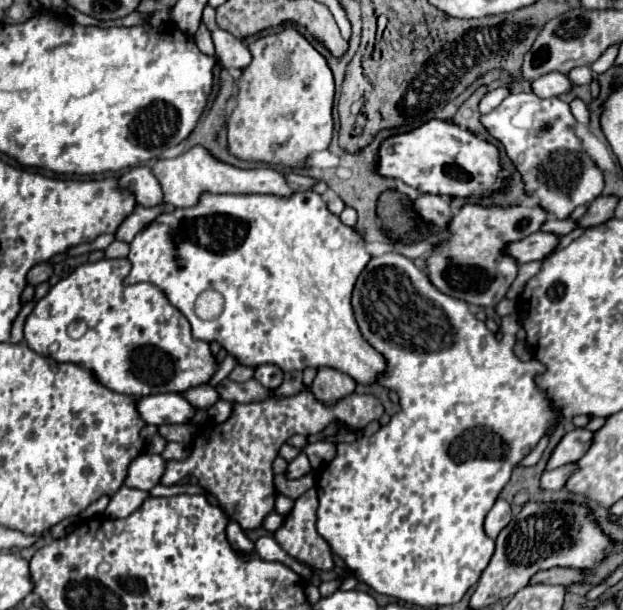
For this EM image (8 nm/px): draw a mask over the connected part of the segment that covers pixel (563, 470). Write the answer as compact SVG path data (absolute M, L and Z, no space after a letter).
M568 463L568 465L562 465L562 467L558 467L558 469L546 471L546 473L542 475L542 489L554 491L554 489L566 487L568 479L576 473L576 469L578 469L576 463Z

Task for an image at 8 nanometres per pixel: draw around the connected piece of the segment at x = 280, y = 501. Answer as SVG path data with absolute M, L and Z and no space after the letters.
M281 494L276 496L274 508L277 513L280 513L280 515L288 515L288 513L292 510L293 505L294 501L288 499L286 496Z

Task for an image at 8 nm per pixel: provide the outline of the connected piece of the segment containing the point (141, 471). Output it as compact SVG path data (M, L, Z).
M144 453L130 463L124 485L142 489L142 491L150 491L152 487L156 487L160 483L164 471L166 471L166 459L162 455Z

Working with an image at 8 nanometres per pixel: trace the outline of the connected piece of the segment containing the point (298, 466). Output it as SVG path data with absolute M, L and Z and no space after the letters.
M300 453L294 461L288 463L288 469L286 469L286 477L288 479L300 479L308 473L310 469L310 463L308 463L308 457L304 453Z

